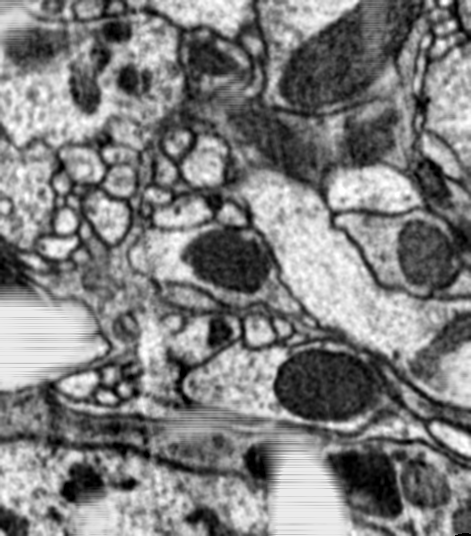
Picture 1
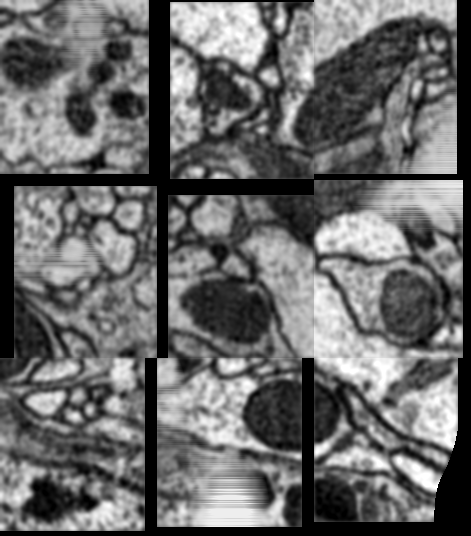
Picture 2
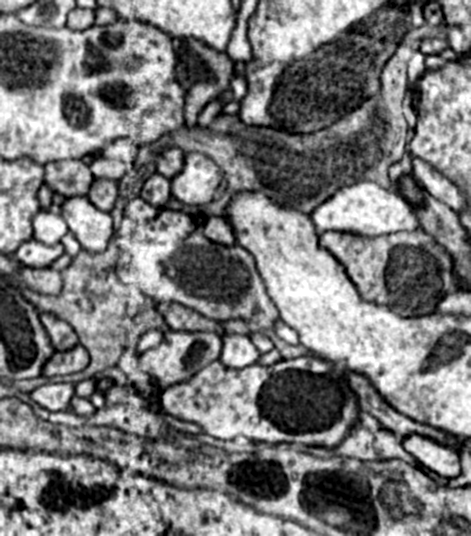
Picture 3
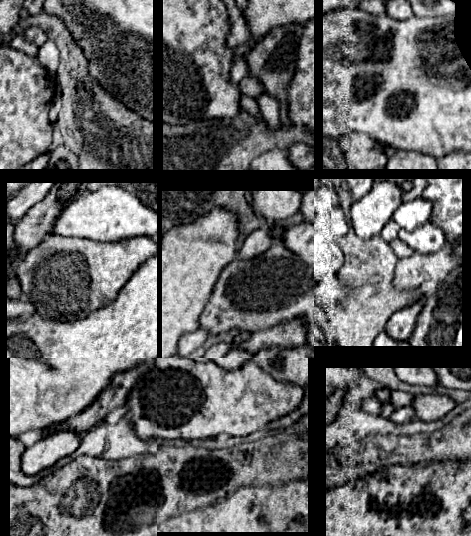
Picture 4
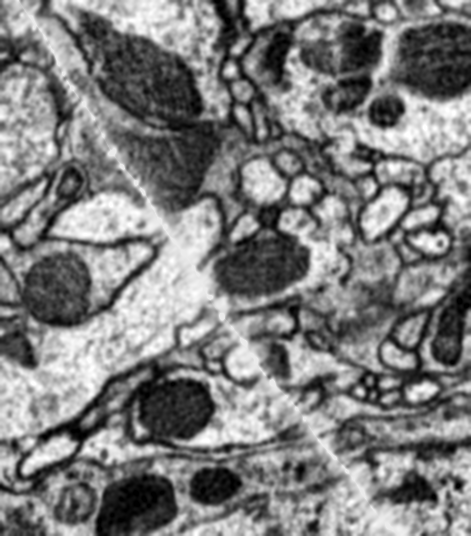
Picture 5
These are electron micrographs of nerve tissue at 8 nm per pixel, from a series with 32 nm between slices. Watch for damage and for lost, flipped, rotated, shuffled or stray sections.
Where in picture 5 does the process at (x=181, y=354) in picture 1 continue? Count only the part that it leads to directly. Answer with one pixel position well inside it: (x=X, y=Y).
(x=292, y=359)

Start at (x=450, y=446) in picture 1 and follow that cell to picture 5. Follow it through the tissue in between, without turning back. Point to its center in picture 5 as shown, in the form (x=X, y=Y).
(x=56, y=448)

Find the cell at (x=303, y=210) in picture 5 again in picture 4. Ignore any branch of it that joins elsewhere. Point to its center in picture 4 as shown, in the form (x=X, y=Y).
(x=305, y=238)

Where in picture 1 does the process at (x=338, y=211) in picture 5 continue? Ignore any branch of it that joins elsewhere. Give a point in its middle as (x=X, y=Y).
(x=155, y=196)

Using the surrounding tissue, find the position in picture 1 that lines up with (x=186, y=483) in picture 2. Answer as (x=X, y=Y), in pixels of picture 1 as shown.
(x=223, y=460)

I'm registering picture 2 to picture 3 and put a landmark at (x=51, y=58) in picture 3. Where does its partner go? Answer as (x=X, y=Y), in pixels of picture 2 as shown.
(x=59, y=65)

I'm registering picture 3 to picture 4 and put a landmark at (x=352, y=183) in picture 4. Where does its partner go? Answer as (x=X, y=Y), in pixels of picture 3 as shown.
(x=108, y=195)

